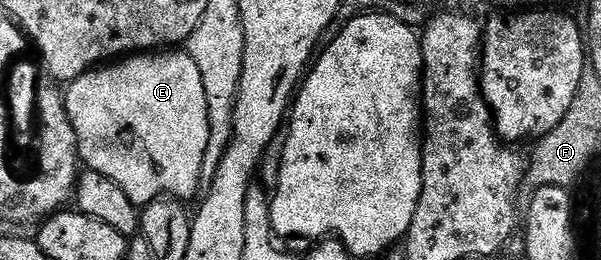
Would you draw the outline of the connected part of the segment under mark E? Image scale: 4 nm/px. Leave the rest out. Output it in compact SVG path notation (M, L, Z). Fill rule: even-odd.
M153 50L147 54L129 55L119 62L109 63L107 66L97 66L67 85L64 92L64 105L68 111L70 122L74 126L76 145L80 151L83 167L89 172L106 174L106 178L110 178L115 184L122 186L126 198L130 198L132 204L143 206L161 198L188 202L188 199L199 190L204 174L204 151L210 142L210 122L206 106L206 86L202 86L202 73L198 71L198 65L194 63L194 58L190 58L187 50Z

